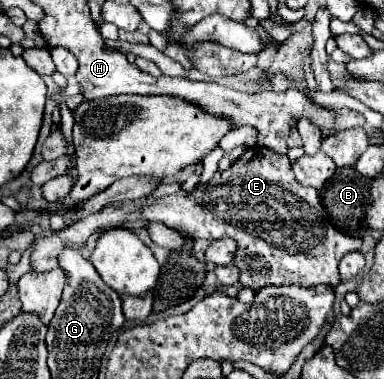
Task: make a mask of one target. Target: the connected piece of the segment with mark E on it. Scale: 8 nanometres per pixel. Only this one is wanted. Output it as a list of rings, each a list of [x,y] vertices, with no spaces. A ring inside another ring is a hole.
[[[251,147],[245,149],[245,153],[227,169],[227,171],[217,171],[215,177],[199,187],[195,187],[191,193],[177,191],[167,197],[141,197],[137,201],[121,201],[113,203],[111,207],[103,207],[99,213],[85,217],[81,221],[75,221],[63,231],[57,231],[47,237],[39,237],[35,241],[35,247],[31,251],[31,269],[33,271],[51,271],[57,267],[57,251],[61,247],[81,247],[91,233],[105,225],[115,225],[125,219],[133,221],[159,221],[167,225],[169,229],[175,229],[187,237],[211,237],[211,239],[221,239],[221,237],[231,237],[237,241],[237,259],[233,261],[241,269],[241,283],[243,287],[249,287],[253,291],[259,291],[265,285],[301,285],[301,287],[315,287],[315,285],[329,285],[337,287],[339,283],[339,271],[337,265],[341,257],[349,251],[357,251],[361,247],[361,239],[343,235],[337,231],[331,223],[329,217],[321,205],[319,193],[313,187],[303,187],[297,183],[291,163],[287,155],[269,151],[265,147]]]

